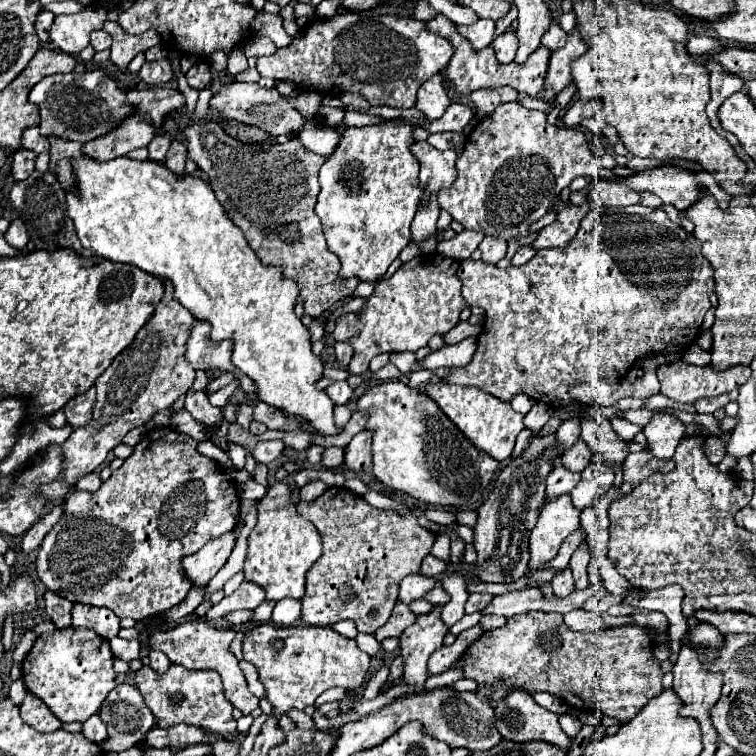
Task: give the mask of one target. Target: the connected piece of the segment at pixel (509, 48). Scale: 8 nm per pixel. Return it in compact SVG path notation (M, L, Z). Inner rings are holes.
M506 30L504 34L500 34L494 42L492 48L496 50L496 58L502 64L508 64L514 60L516 56L516 48L518 48L518 36L514 36L512 30Z

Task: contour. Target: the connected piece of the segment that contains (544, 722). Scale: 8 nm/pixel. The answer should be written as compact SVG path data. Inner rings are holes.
M510 692L506 700L500 700L496 706L496 728L504 740L514 740L514 742L530 742L530 740L544 740L550 744L556 744L564 750L570 748L572 738L562 732L558 724L558 716L554 712L548 712L546 708L538 706L534 698L528 692Z

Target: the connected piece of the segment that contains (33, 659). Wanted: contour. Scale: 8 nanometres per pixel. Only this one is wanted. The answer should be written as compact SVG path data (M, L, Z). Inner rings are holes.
M64 628L64 630L54 630L50 634L44 634L36 640L32 650L26 654L22 662L22 680L26 688L38 696L52 712L58 716L62 722L84 722L92 714L98 712L102 700L110 692L110 688L116 686L114 676L116 672L112 670L114 654L104 638L100 638L96 632L86 630L86 628Z

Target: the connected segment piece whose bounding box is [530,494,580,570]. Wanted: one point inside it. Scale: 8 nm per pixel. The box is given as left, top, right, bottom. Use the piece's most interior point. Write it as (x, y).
(558, 518)

